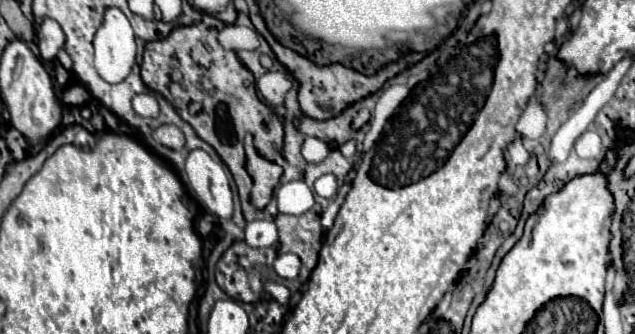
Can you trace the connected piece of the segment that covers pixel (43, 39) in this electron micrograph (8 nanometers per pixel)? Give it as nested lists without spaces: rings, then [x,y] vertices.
[[[45,19],[37,29],[37,45],[43,59],[51,61],[57,57],[57,51],[65,45],[65,33],[61,25],[53,19]]]

